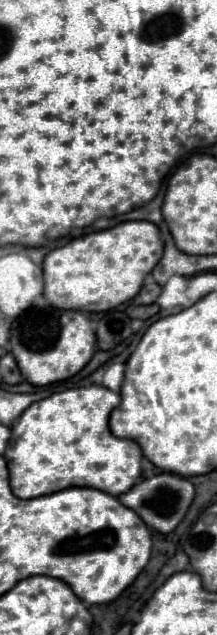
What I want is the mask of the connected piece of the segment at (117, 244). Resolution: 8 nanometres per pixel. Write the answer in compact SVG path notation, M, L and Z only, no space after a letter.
M122 222L114 228L74 238L66 246L56 248L46 254L46 258L42 262L42 270L44 270L44 292L42 294L50 302L50 306L54 306L58 310L108 312L108 310L132 300L140 292L144 278L152 272L152 268L160 260L162 252L164 252L162 240L160 240L156 224L152 224L152 222Z

